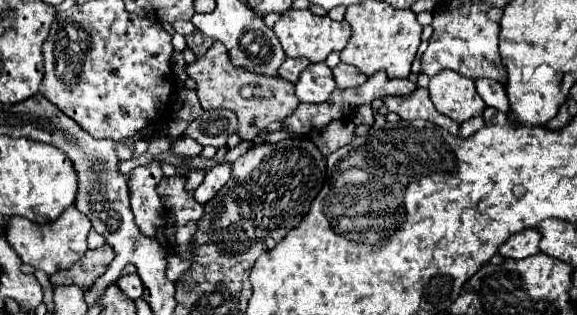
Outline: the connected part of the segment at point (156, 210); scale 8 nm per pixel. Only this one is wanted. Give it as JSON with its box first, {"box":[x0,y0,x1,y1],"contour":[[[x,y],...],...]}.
{"box":[128,161,166,239],"contour":[[[150,161],[142,167],[136,167],[128,177],[128,193],[130,193],[130,209],[134,213],[136,225],[142,235],[156,239],[158,225],[164,221],[166,209],[156,193],[156,183],[160,183],[162,169],[160,161]]]}

